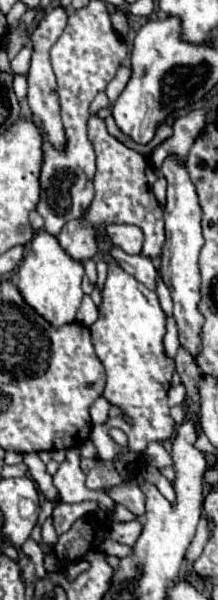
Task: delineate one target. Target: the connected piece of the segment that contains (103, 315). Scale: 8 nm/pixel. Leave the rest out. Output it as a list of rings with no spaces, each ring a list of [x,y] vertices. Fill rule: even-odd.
[[[111,263],[107,271],[107,281],[103,285],[103,303],[99,307],[99,319],[89,327],[91,343],[95,347],[95,355],[103,363],[107,371],[107,385],[103,397],[121,409],[123,415],[105,421],[103,425],[95,425],[89,439],[97,449],[99,461],[115,461],[123,453],[107,431],[111,427],[119,427],[127,433],[129,443],[127,451],[143,455],[147,445],[153,441],[169,441],[175,435],[175,421],[169,415],[167,391],[171,387],[171,377],[175,373],[175,361],[165,351],[165,313],[159,305],[155,291],[147,289],[133,275],[123,273],[119,265]],[[123,417],[133,421],[125,421]]]

